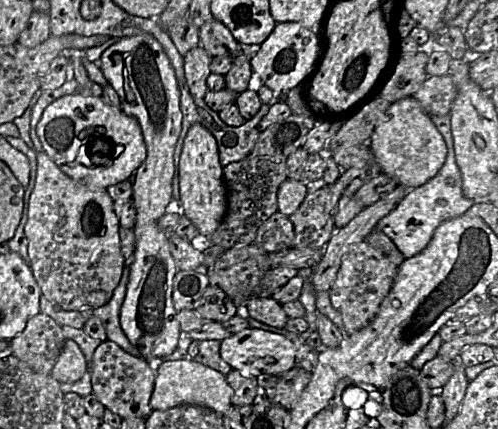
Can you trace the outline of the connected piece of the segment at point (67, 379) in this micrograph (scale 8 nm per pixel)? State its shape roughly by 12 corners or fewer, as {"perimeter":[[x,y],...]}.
{"perimeter":[[66,339],[51,376],[80,380],[87,369],[78,344]]}

